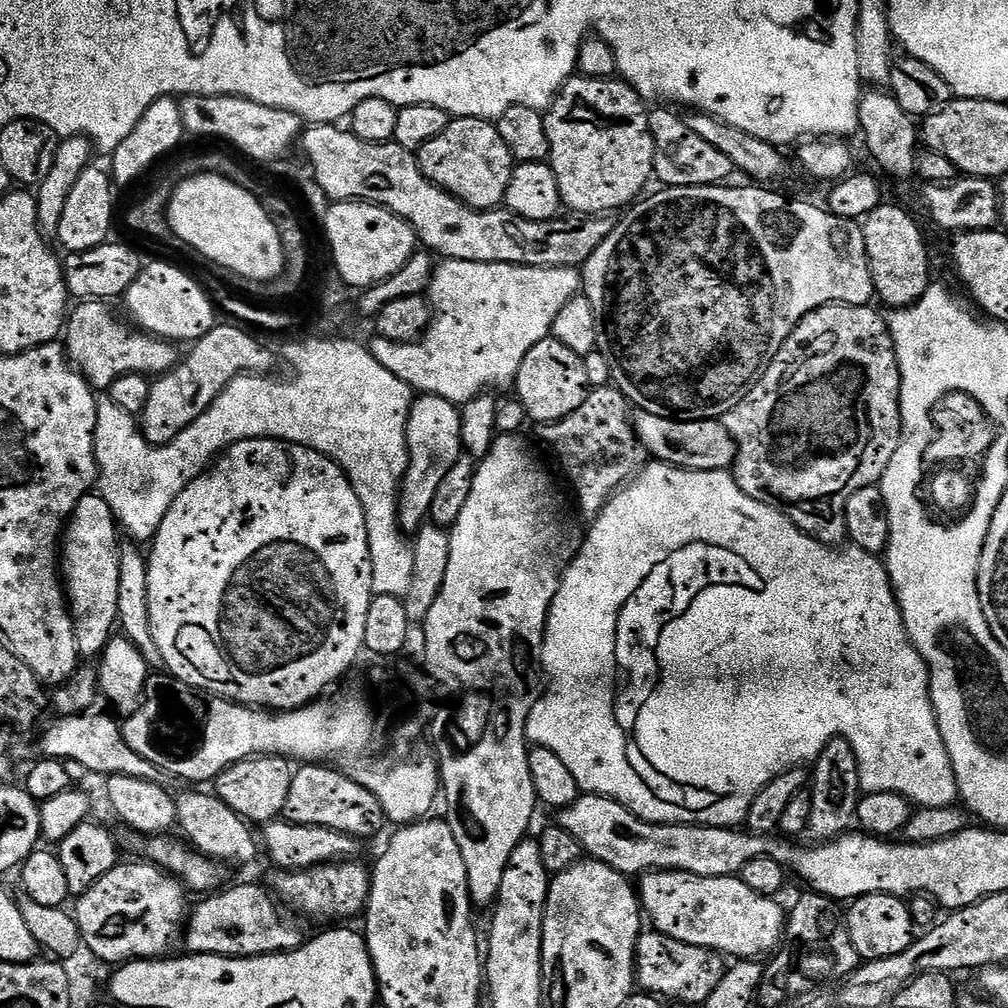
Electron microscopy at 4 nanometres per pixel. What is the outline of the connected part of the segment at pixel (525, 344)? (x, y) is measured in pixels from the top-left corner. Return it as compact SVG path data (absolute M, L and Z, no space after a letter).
M441 259L435 265L432 283L428 285L426 293L432 318L423 336L411 344L390 342L376 336L373 344L370 344L370 351L375 360L382 362L382 366L394 374L394 378L406 382L417 393L446 398L451 404L463 406L475 396L496 390L492 388L515 385L522 358L526 358L526 354L530 354L538 342L549 339L554 318L558 318L562 306L578 295L581 288L580 268L539 268Z

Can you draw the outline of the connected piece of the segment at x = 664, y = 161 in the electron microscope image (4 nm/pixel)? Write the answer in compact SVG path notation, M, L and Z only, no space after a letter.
M660 106L664 108L651 109L648 112L648 121L650 122L650 134L654 138L654 162L652 170L655 179L665 188L710 188L713 186L723 185L731 176L734 176L734 169L730 158L726 158L726 154L722 154L715 146L710 146L710 142L705 142L702 138L698 138L698 134L694 134L694 130L690 130L690 126L686 126L684 116L678 114L675 116L671 112L671 107Z

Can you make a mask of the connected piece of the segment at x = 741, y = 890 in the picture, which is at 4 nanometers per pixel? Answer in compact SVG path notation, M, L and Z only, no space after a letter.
M646 872L639 877L638 895L643 915L652 919L651 927L670 938L678 938L678 942L702 946L725 957L741 960L764 958L781 947L786 927L785 909L780 909L773 897L754 894L754 890L750 890L750 886L746 886L739 876L706 878L685 872Z

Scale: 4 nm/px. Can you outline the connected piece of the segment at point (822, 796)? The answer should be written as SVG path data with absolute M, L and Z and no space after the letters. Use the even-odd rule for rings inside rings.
M834 739L828 743L826 750L814 762L810 772L810 822L806 833L813 845L837 840L853 827L858 810L858 802L862 795L858 758L854 754L854 746L842 739ZM816 768L816 769L815 769Z

